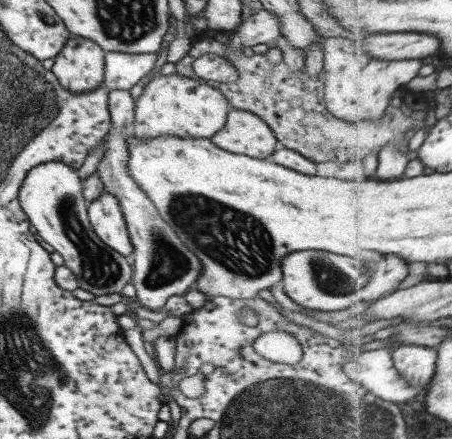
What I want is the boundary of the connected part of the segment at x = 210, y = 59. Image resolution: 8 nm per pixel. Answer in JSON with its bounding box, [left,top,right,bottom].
[193,53,239,82]

